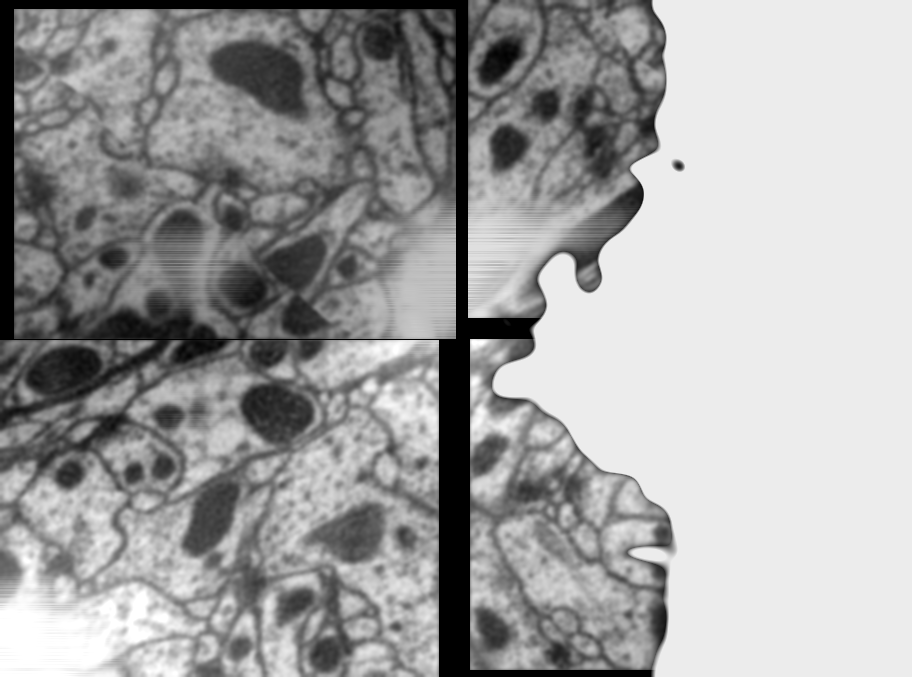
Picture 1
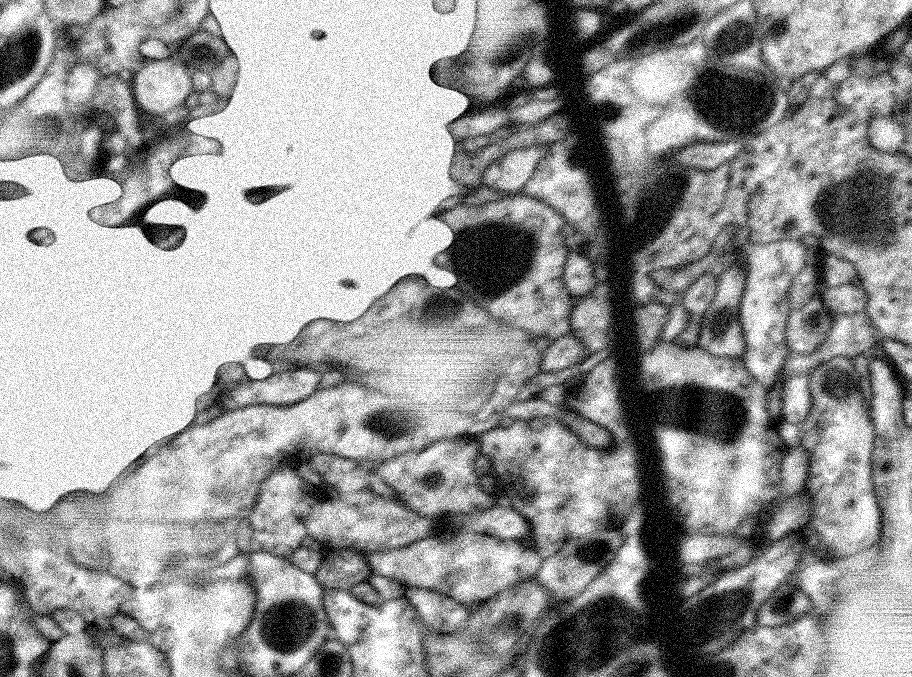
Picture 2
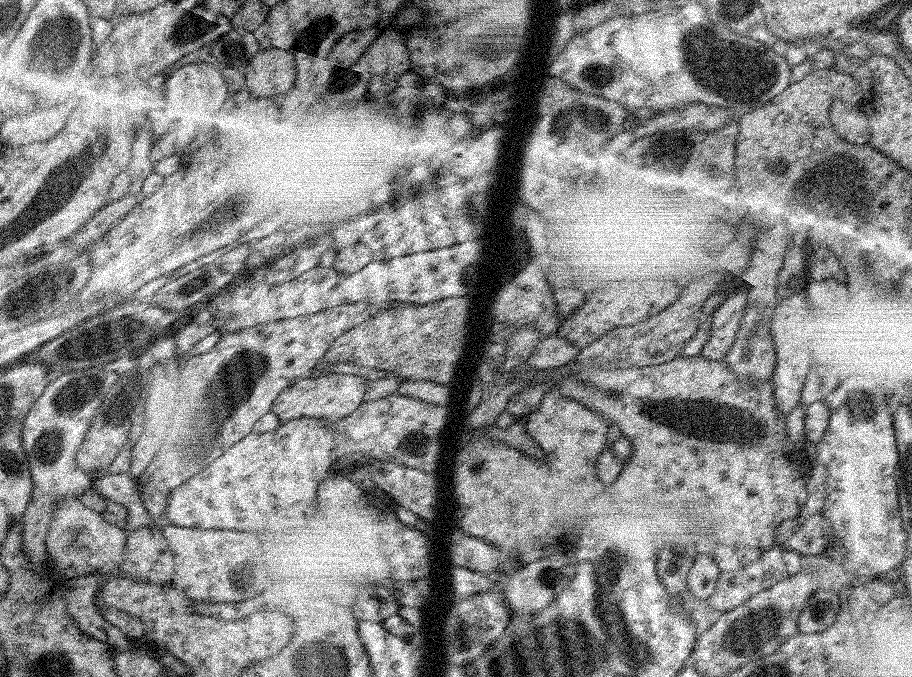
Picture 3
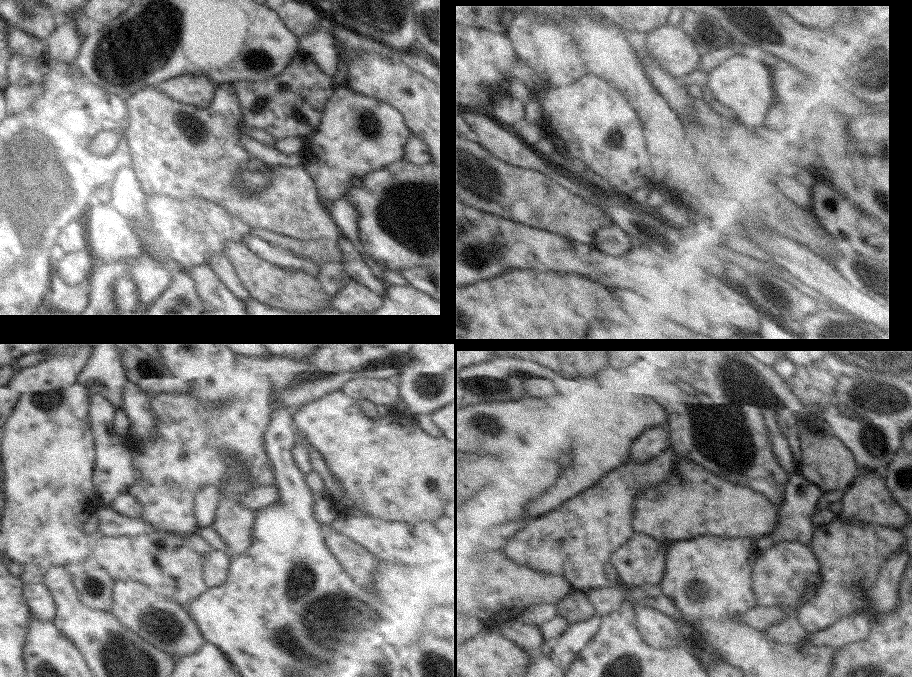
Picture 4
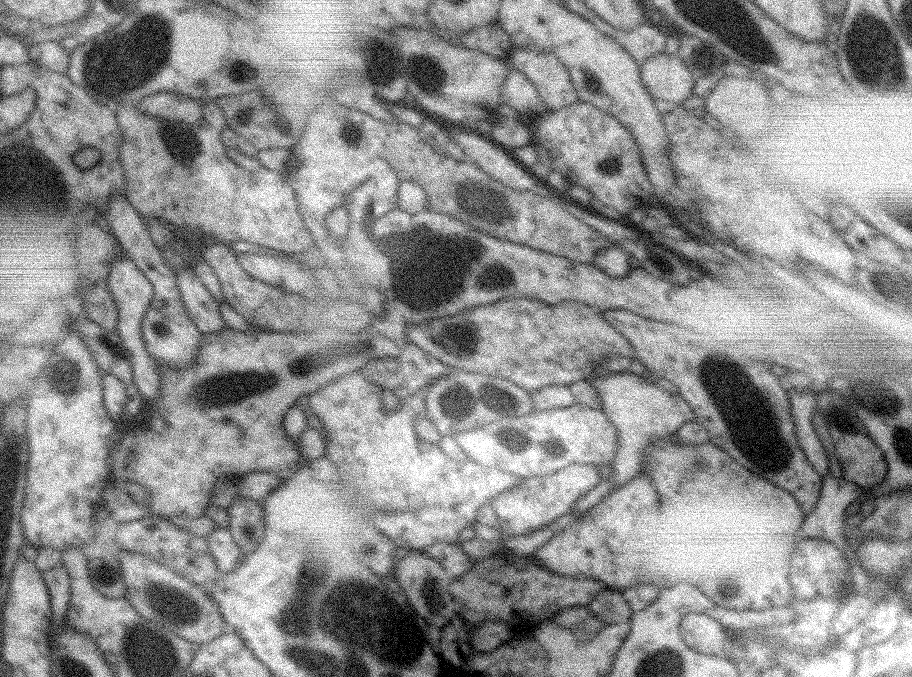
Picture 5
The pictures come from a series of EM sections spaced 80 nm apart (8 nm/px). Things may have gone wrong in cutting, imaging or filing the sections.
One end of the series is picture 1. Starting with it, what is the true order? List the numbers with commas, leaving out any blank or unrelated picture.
1, 2, 3, 5, 4

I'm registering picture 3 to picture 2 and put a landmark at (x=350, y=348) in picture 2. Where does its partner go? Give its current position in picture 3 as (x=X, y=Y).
(x=403, y=358)

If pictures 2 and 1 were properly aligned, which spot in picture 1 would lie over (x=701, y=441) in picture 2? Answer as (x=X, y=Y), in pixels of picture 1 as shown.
(x=257, y=99)

